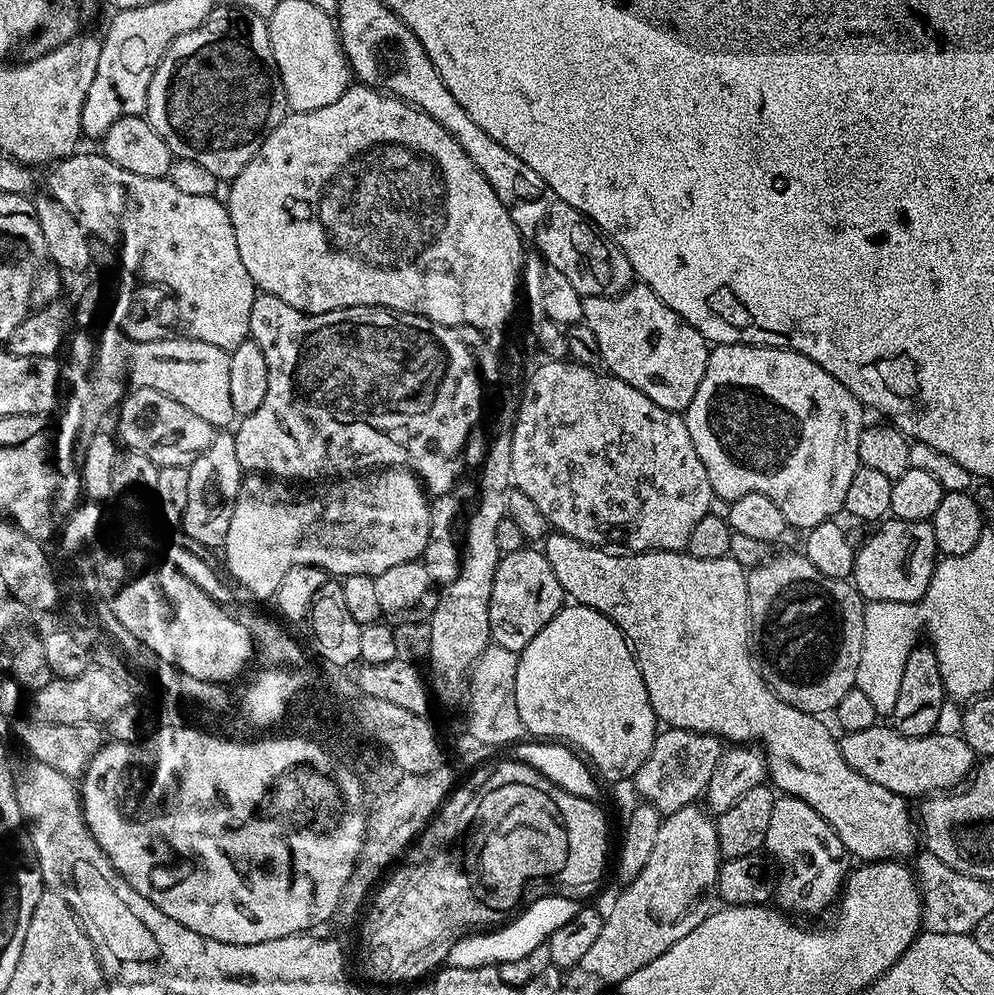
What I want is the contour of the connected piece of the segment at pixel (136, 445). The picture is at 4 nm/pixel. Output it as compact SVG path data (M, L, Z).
M133 388L118 405L115 435L129 452L141 452L160 468L182 466L187 468L212 445L217 429L206 418L198 418L194 410L182 406L174 398L149 388Z

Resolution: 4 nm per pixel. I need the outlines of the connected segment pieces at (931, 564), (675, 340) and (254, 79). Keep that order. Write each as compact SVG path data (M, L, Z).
M888 518L879 525L877 532L872 532L864 540L864 545L856 548L854 570L850 577L865 601L871 602L906 602L914 604L922 599L930 586L930 578L938 563L938 553L934 542L934 530L929 521L904 521Z
M639 282L633 283L622 294L617 296L586 296L584 301L583 323L594 330L594 338L598 338L598 350L605 368L611 375L617 376L622 382L642 390L646 398L658 402L671 412L683 413L698 394L698 382L702 382L702 374L706 374L706 362L710 351L709 341L692 324L684 321L658 294Z
M216 6L205 24L174 38L166 50L154 70L154 78L150 78L146 119L162 134L173 157L198 162L198 166L206 166L217 180L231 181L258 154L270 130L289 111L270 46L267 19L247 8Z

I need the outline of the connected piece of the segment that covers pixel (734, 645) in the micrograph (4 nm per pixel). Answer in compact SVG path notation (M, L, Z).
M553 531L551 535L543 541L542 551L550 562L550 567L554 570L558 582L562 582L562 590L564 593L571 597L575 603L585 604L586 607L598 610L603 616L610 618L610 622L614 622L622 629L624 635L628 637L628 643L632 645L632 651L636 658L636 665L642 674L642 682L646 682L646 694L650 698L650 706L654 710L656 719L661 725L670 728L685 728L691 732L705 732L711 736L718 736L721 741L731 742L736 746L748 746L753 742L762 746L764 763L768 766L768 780L770 781L771 787L779 790L783 795L793 796L802 802L806 802L806 806L810 806L835 830L838 838L844 843L845 849L847 849L851 855L853 852L853 854L857 856L857 861L903 861L905 858L908 858L904 856L910 855L913 851L912 856L913 853L917 851L918 828L914 823L913 809L912 812L908 809L909 801L903 796L886 790L886 786L878 786L878 782L874 782L870 778L858 774L858 770L854 770L846 762L846 758L842 758L840 740L837 739L837 737L832 737L831 730L820 721L823 719L821 719L819 715L811 712L803 712L794 706L790 706L786 702L782 702L782 698L778 698L772 693L772 689L769 688L768 683L764 681L764 677L760 675L757 661L754 659L753 649L750 647L748 572L738 561L733 560L729 555L723 556L722 558L714 558L713 560L694 558L693 556L689 556L687 551L633 552L631 554L623 554L624 556L611 556L611 554L608 553L611 551L605 550L603 547L583 544L557 531Z

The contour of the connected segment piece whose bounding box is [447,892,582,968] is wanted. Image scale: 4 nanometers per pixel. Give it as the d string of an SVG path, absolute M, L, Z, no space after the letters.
M555 892L551 896L543 896L517 913L507 924L483 932L470 932L460 937L448 952L447 963L455 968L480 968L498 964L514 958L522 958L530 954L536 946L547 943L550 934L564 926L574 918L581 903L568 897L571 895Z

